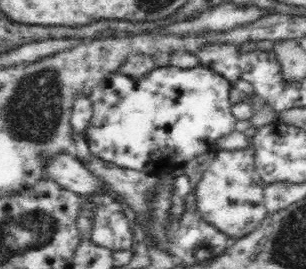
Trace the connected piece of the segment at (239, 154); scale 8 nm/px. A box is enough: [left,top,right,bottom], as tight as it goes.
[195,145,270,237]

